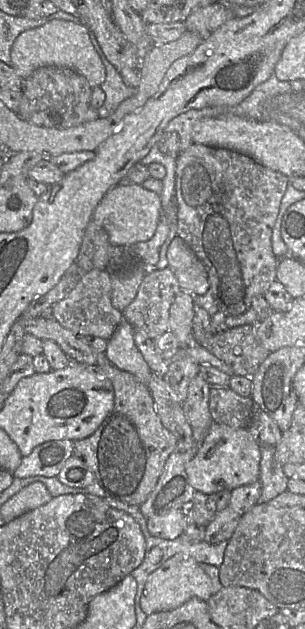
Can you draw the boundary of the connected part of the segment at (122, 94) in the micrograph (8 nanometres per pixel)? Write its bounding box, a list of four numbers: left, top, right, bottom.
[90,31,137,118]

